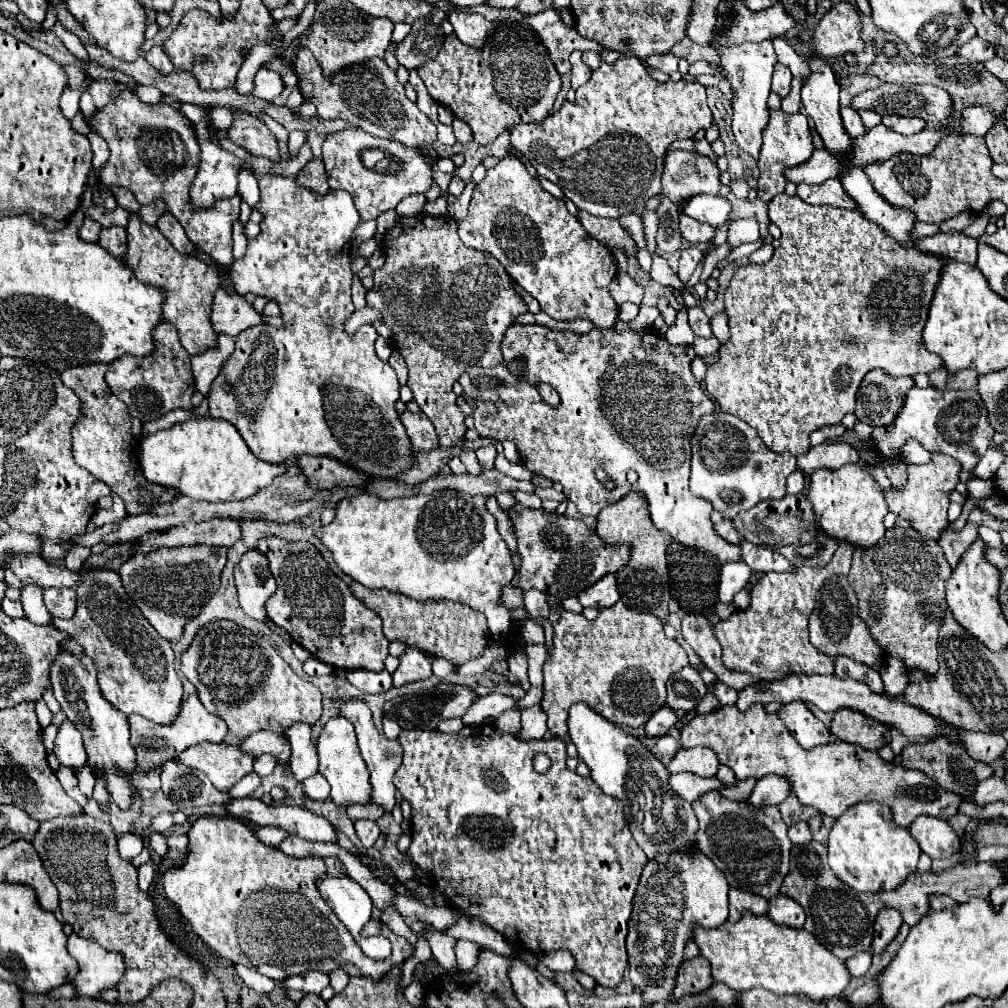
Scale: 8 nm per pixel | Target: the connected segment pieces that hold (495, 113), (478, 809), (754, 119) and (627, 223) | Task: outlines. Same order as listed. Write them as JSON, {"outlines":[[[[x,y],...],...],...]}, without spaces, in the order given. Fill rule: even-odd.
{"outlines":[[[[499,23],[497,29],[487,37],[483,47],[465,45],[457,39],[455,33],[451,33],[445,37],[441,53],[433,61],[419,65],[417,73],[423,79],[429,95],[439,105],[449,107],[457,119],[465,121],[473,129],[473,139],[479,145],[491,145],[503,131],[513,125],[543,121],[547,115],[553,113],[555,97],[561,91],[561,75],[557,73],[549,51],[545,49],[537,33],[533,33],[533,29],[517,23]]],[[[475,725],[475,727],[463,727],[461,733],[447,735],[439,729],[433,731],[407,731],[403,729],[397,737],[397,741],[403,747],[403,763],[399,765],[395,773],[395,787],[401,793],[403,799],[411,803],[411,847],[407,855],[415,865],[421,869],[433,873],[437,881],[437,889],[441,889],[447,897],[447,901],[457,907],[467,917],[479,917],[489,927],[493,927],[497,933],[501,933],[515,949],[533,951],[533,953],[547,953],[551,949],[565,949],[571,951],[575,957],[575,967],[587,975],[591,975],[599,985],[605,987],[617,987],[623,979],[623,971],[627,967],[627,921],[631,917],[631,903],[633,895],[639,883],[639,875],[643,867],[647,865],[647,857],[643,849],[635,843],[627,819],[623,815],[623,803],[615,797],[609,797],[601,793],[601,787],[597,787],[589,777],[579,777],[577,773],[571,773],[565,765],[565,743],[557,737],[553,739],[539,739],[539,741],[523,741],[515,735],[499,731],[495,725]],[[545,753],[551,759],[551,769],[543,775],[533,771],[533,755]]],[[[721,31],[715,33],[713,37],[713,49],[719,53],[721,63],[719,67],[727,73],[727,79],[733,87],[733,135],[739,147],[747,153],[751,153],[755,159],[759,157],[761,149],[761,131],[769,121],[769,111],[767,111],[767,97],[771,93],[771,75],[773,67],[777,63],[777,55],[773,51],[773,43],[743,43],[743,45],[733,45],[725,47],[717,39],[721,39]]],[[[625,215],[625,217],[621,217],[619,221],[621,221],[621,225],[623,225],[623,227],[625,227],[629,233],[633,233],[633,239],[637,241],[639,249],[641,249],[641,251],[647,251],[645,227],[643,227],[643,221],[641,221],[641,217],[639,217],[639,215]]]]}

